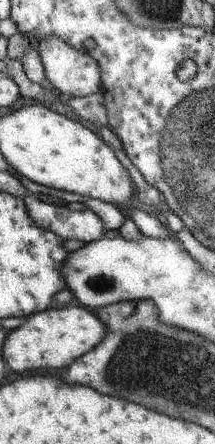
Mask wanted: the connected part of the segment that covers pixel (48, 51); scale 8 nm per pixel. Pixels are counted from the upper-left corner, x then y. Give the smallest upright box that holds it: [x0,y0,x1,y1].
[38,35,100,97]

